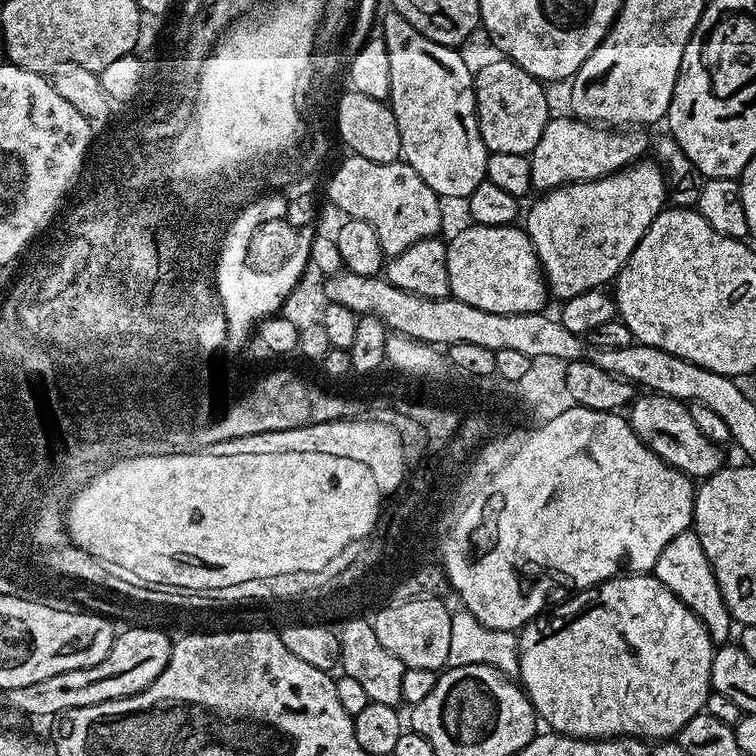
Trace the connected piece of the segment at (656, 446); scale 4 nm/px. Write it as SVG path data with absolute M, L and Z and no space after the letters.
M640 394L632 400L626 412L626 419L632 425L634 434L638 434L640 441L654 454L658 454L658 458L662 458L687 476L707 478L713 476L719 468L725 467L725 449L710 442L710 438L706 438L706 434L698 430L688 410L689 405L685 401L675 400L669 396Z

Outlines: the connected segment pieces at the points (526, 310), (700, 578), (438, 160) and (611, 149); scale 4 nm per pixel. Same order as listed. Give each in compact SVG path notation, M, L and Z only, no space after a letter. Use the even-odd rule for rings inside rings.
M472 224L457 234L453 240L447 241L448 246L448 273L450 274L450 293L455 299L466 302L470 306L478 306L478 310L490 310L490 314L530 314L531 312L544 312L544 303L550 300L550 293L544 283L544 272L540 269L540 259L534 250L532 240L523 227L507 224L506 226L482 226Z
M695 530L678 534L678 538L670 538L670 542L666 542L662 554L658 554L654 574L695 614L702 626L706 626L713 645L719 646L731 637L728 635L731 634L732 628L734 632L732 615L714 578L710 558L706 558L706 550L702 550L702 542Z
M383 13L386 50L390 58L388 100L398 122L403 159L437 196L467 198L486 179L488 148L476 120L474 72L455 48L447 48L414 30L402 13Z
M565 114L549 119L542 130L542 138L538 138L538 146L530 154L530 178L533 189L543 194L560 188L564 184L577 184L587 180L600 180L620 172L629 164L637 163L644 151L650 148L644 130L613 130L607 126L588 124Z

